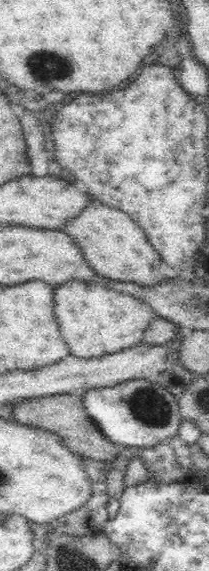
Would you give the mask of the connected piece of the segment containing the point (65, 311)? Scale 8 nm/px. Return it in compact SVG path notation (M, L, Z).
M71 280L61 286L53 286L53 294L53 312L57 316L59 332L69 352L83 360L95 360L95 356L135 348L135 344L141 344L143 340L145 328L155 320L155 316L159 316L145 300L85 280Z

